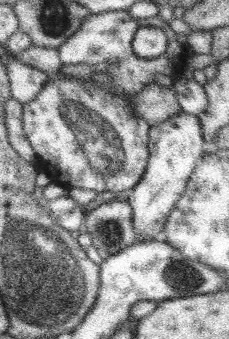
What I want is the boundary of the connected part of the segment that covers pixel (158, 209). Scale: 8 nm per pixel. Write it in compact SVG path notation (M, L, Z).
M180 112L150 127L148 164L140 182L130 190L127 200L132 207L132 223L138 242L142 242L144 237L162 239L166 218L184 193L194 168L206 154L202 151L204 142L200 121L194 114Z

